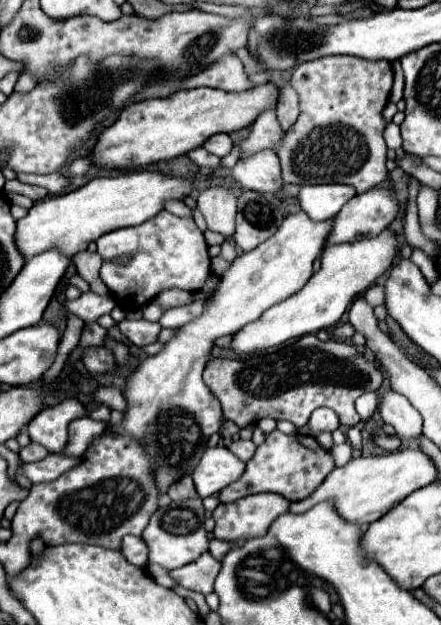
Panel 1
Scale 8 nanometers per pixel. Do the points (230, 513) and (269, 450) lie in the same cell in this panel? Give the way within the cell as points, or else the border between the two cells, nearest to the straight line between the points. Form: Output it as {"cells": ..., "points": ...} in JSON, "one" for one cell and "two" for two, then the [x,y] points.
{"cells":"two","points":[[221,503],[231,503],[245,498],[245,496],[263,492],[280,494],[287,498],[287,500],[290,500],[290,503]]}

